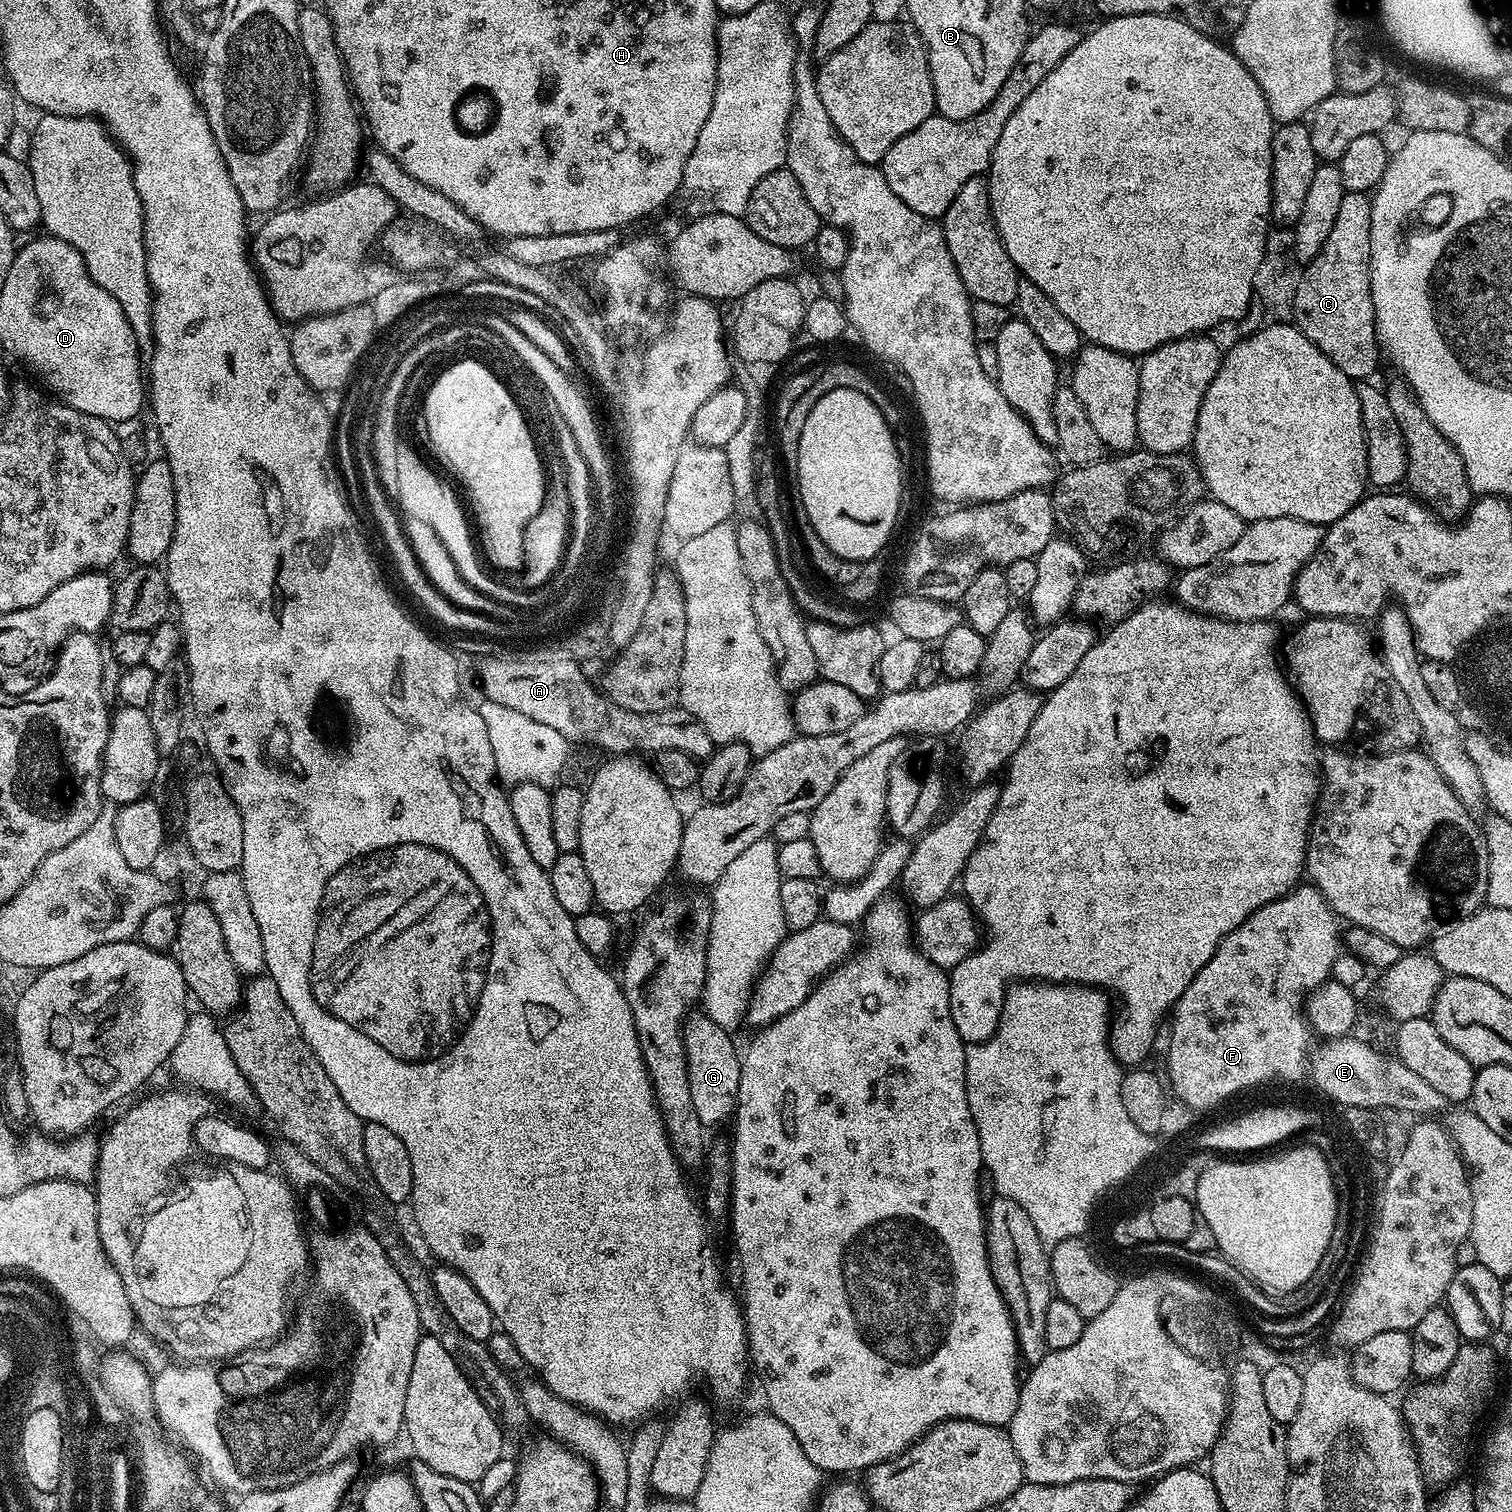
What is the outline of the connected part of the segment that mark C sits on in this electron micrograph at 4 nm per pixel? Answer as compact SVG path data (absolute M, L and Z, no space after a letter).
M1345 192L1338 218L1334 218L1334 226L1322 250L1314 254L1309 264L1303 265L1300 281L1296 284L1296 293L1292 296L1292 312L1294 323L1342 374L1346 374L1354 382L1364 382L1376 372L1382 361L1382 349L1376 339L1376 319L1374 318L1374 302L1372 301L1372 283L1370 274L1370 210L1372 201L1362 192Z

